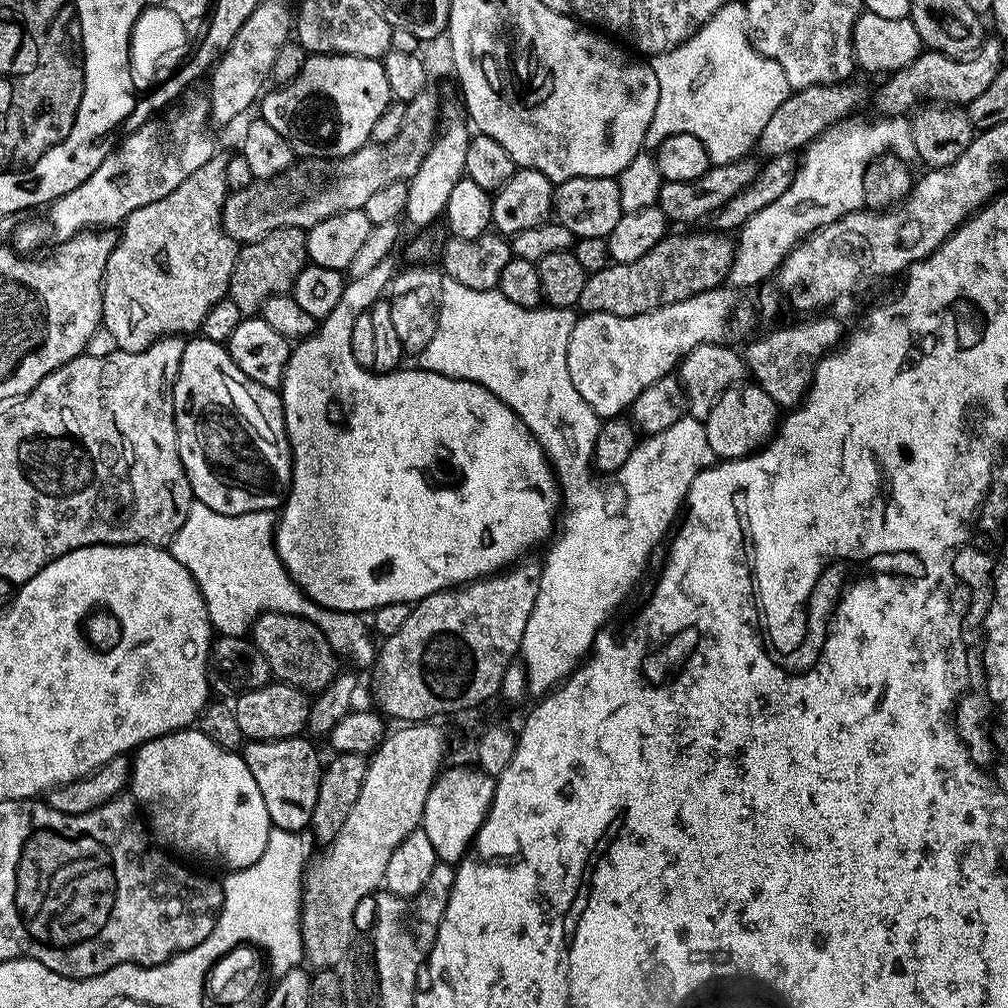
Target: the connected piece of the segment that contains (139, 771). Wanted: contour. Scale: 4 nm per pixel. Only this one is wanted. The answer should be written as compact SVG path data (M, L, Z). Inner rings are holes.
M191 727L141 744L135 749L130 763L130 795L147 817L146 827L159 847L171 850L177 857L189 856L223 870L254 866L254 862L262 858L266 838L273 830L272 819L266 814L262 790L258 790L258 782L254 782L254 774L250 774L250 766L246 766L239 751L210 742L206 734Z

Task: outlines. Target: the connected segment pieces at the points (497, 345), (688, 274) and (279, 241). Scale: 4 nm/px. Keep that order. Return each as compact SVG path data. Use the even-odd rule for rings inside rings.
M444 278L437 330L430 344L418 354L419 367L425 368L433 376L449 376L458 382L480 384L501 400L506 408L518 414L520 421L532 431L540 445L556 444L554 471L562 489L564 513L551 541L552 549L548 557L542 560L538 598L534 598L534 610L530 610L519 654L528 679L528 691L536 698L551 692L557 684L563 684L591 653L596 635L613 619L612 611L639 582L648 564L648 555L660 543L665 543L670 529L677 523L688 499L690 482L694 482L699 472L712 467L718 460L714 450L710 450L704 421L686 414L674 422L674 426L666 426L666 430L648 436L645 444L643 441L617 472L596 478L600 480L592 480L590 465L594 438L598 438L602 420L594 409L590 412L572 412L572 400L582 399L582 394L578 394L578 390L574 390L574 382L570 382L566 346L570 346L570 334L577 319L577 313L572 308L523 308L518 306L518 302L510 302L510 298L498 290L470 290L470 286Z
M688 230L685 236L672 236L673 234L665 235L664 239L658 242L658 246L654 246L646 254L642 254L642 258L638 258L638 262L626 262L625 264L614 264L609 262L606 270L598 270L591 273L587 277L585 286L582 289L581 298L578 303L578 308L581 313L585 312L601 312L602 314L614 314L615 316L637 316L638 314L646 314L650 310L658 310L662 306L670 306L674 302L682 302L686 298L690 298L699 292L709 292L712 288L721 287L727 281L728 272L732 268L732 263L736 257L736 245L731 235L715 230L709 232L692 232L696 230Z
M305 229L270 230L270 234L251 240L237 251L234 270L230 274L228 283L227 299L232 300L234 306L238 306L241 317L255 317L261 311L263 304L272 296L291 293L292 283L307 263L309 259Z

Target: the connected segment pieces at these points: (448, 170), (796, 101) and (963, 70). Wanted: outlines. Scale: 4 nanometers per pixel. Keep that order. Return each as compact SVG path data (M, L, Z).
M463 119L452 120L448 125L443 125L442 131L437 135L432 148L422 158L422 166L418 168L418 174L414 174L407 181L408 193L406 194L406 206L404 216L416 230L424 230L427 224L439 221L444 212L446 202L454 186L464 176L464 163L466 162L466 146L470 139L470 128Z
M856 83L815 84L809 88L795 89L784 99L782 106L778 106L774 114L770 114L770 122L762 126L758 141L758 152L761 152L761 157L771 158L787 152L799 153L812 141L817 140L823 132L847 121L851 117L848 115L864 100L864 88Z
M988 38L980 45L980 49L971 58L947 56L931 50L921 51L910 66L891 73L888 80L876 92L876 108L881 117L907 117L913 110L929 104L945 106L966 106L979 98L983 91L994 82L994 78L1005 63L1006 49L999 39Z

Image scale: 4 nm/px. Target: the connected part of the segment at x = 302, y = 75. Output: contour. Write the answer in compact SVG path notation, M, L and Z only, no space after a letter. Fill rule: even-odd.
M309 55L300 73L289 84L265 91L259 101L259 119L270 122L300 158L320 156L341 160L369 143L374 122L393 102L383 63L357 56Z

